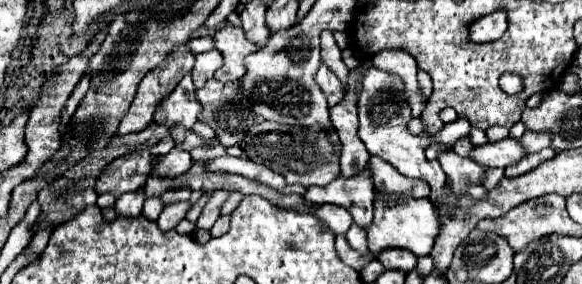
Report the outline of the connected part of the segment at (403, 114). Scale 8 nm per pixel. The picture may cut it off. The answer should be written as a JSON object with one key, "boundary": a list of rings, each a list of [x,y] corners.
{"boundary":[[[369,61],[361,63],[365,67],[365,79],[363,79],[363,91],[359,97],[359,139],[365,143],[367,151],[371,155],[377,155],[391,163],[399,173],[407,177],[423,179],[431,185],[432,194],[430,200],[435,202],[445,189],[445,173],[438,161],[429,161],[425,157],[425,147],[431,143],[429,139],[421,139],[419,135],[411,135],[407,131],[407,121],[411,119],[411,109],[407,105],[407,99],[403,95],[403,81],[397,75],[379,71],[369,65]]]}

